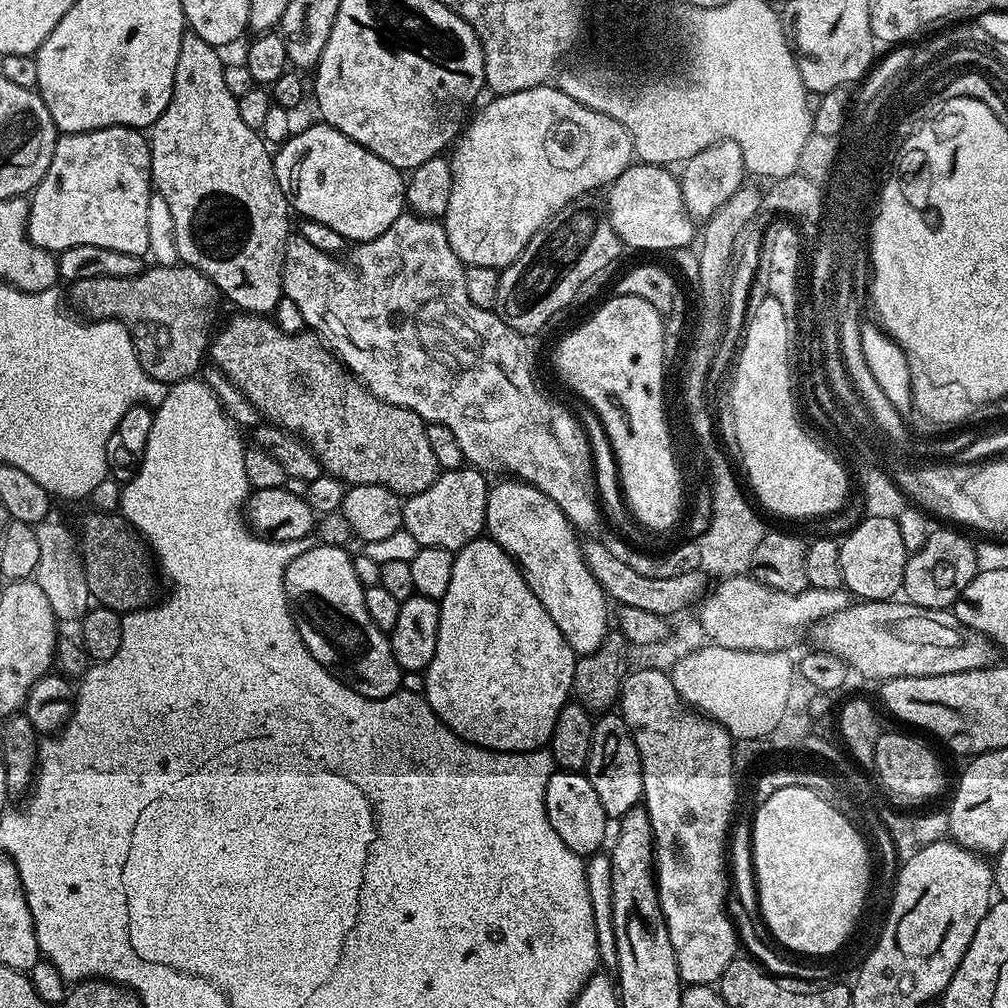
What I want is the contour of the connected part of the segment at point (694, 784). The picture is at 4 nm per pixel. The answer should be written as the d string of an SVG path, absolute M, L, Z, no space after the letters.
M660 668L629 671L620 687L618 714L626 722L642 762L642 807L647 810L652 823L656 893L660 895L660 909L670 934L670 946L674 946L678 974L688 986L715 985L726 966L730 966L730 962L738 956L736 927L732 925L726 907L730 896L726 845L730 840L732 807L736 804L738 780L737 773L732 770L734 738L715 720L695 714L685 707L671 675L665 669L664 672Z

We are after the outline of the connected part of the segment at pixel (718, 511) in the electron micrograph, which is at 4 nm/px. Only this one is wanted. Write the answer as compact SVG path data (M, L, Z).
M725 459L713 464L714 474L711 477L712 509L711 522L706 530L697 538L685 541L688 548L696 548L700 552L700 560L696 560L697 566L709 572L715 578L727 578L729 576L743 576L748 572L751 555L755 547L761 542L768 531L766 525L758 518L753 508L746 502L743 492L740 490L736 478L731 470L731 461Z

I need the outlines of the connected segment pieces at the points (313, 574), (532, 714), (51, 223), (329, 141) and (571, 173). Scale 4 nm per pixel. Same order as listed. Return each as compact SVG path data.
M321 542L310 546L286 570L284 589L298 634L302 634L306 650L322 666L371 700L401 691L402 669L392 653L392 641L374 626L374 618L366 611L365 587L358 582L358 574L354 574L354 562L347 547Z
M481 538L462 546L455 553L454 575L450 578L450 586L444 597L438 602L440 605L440 621L438 622L438 646L434 646L434 658L430 666L423 673L424 688L422 695L428 701L434 714L451 732L458 734L467 744L477 744L479 748L489 748L495 752L535 752L543 749L554 734L554 722L558 722L558 714L569 703L572 696L572 683L574 682L574 666L578 653L562 638L562 630L554 626L554 618L546 614L542 602L526 586L520 568L498 546L498 542L491 538Z
M117 126L61 135L46 174L30 193L28 240L53 254L70 246L106 246L147 257L146 210L153 194L152 150L143 131Z
M315 123L302 129L300 133L297 131L289 135L288 139L279 145L274 156L278 186L288 199L291 211L295 215L297 212L297 217L322 222L322 226L338 230L338 234L342 234L348 242L367 242L378 238L378 234L386 234L394 221L406 212L406 180L401 169L390 166L390 162L358 146L358 142L346 138L346 134L334 130L330 125Z
M552 86L527 88L496 96L480 113L477 111L467 121L455 141L456 153L450 156L450 206L446 206L442 223L446 238L450 238L450 250L454 250L454 254L458 254L467 267L508 268L553 212L562 210L572 200L587 197L587 192L595 188L611 186L633 163L632 139L622 122L580 105L564 93L563 87L548 87Z

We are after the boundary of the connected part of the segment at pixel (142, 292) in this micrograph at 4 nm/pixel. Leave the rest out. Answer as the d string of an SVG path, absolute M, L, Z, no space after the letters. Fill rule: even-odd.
M177 263L175 268L159 266L145 267L143 272L130 278L86 278L71 285L72 296L76 304L92 320L119 320L126 326L136 344L138 362L151 380L162 382L166 386L195 377L200 363L206 360L210 345L217 331L216 319L220 316L222 297L214 282L206 274L186 264Z

